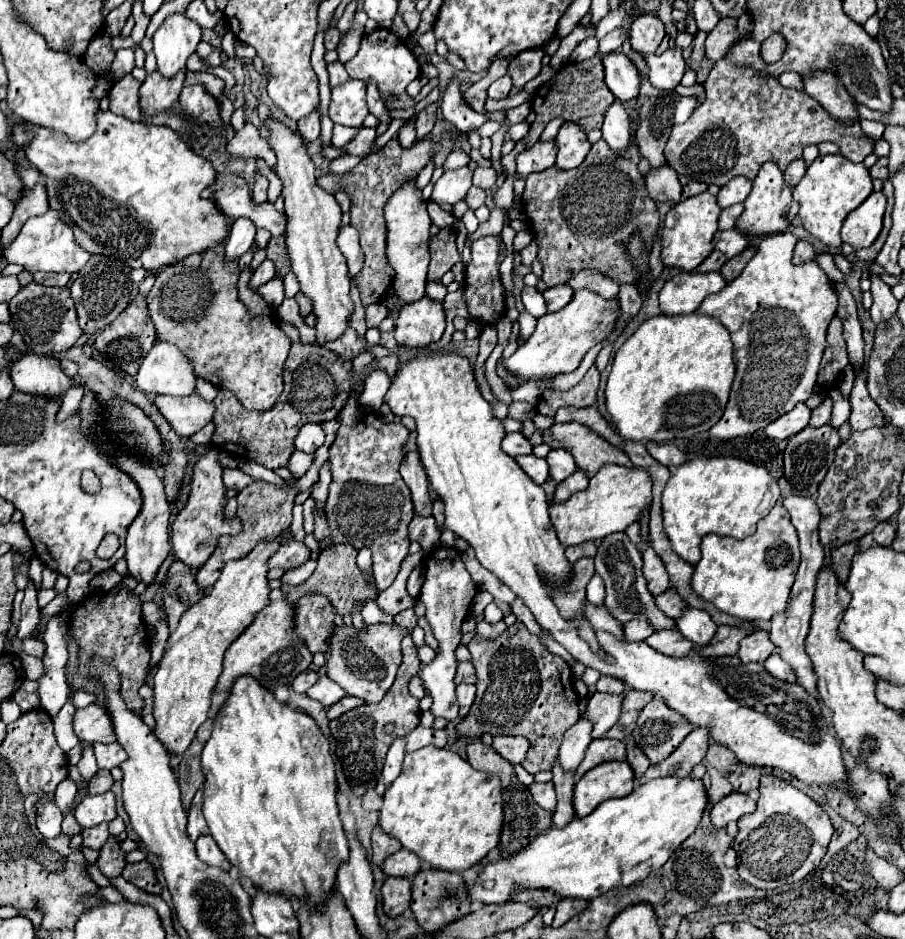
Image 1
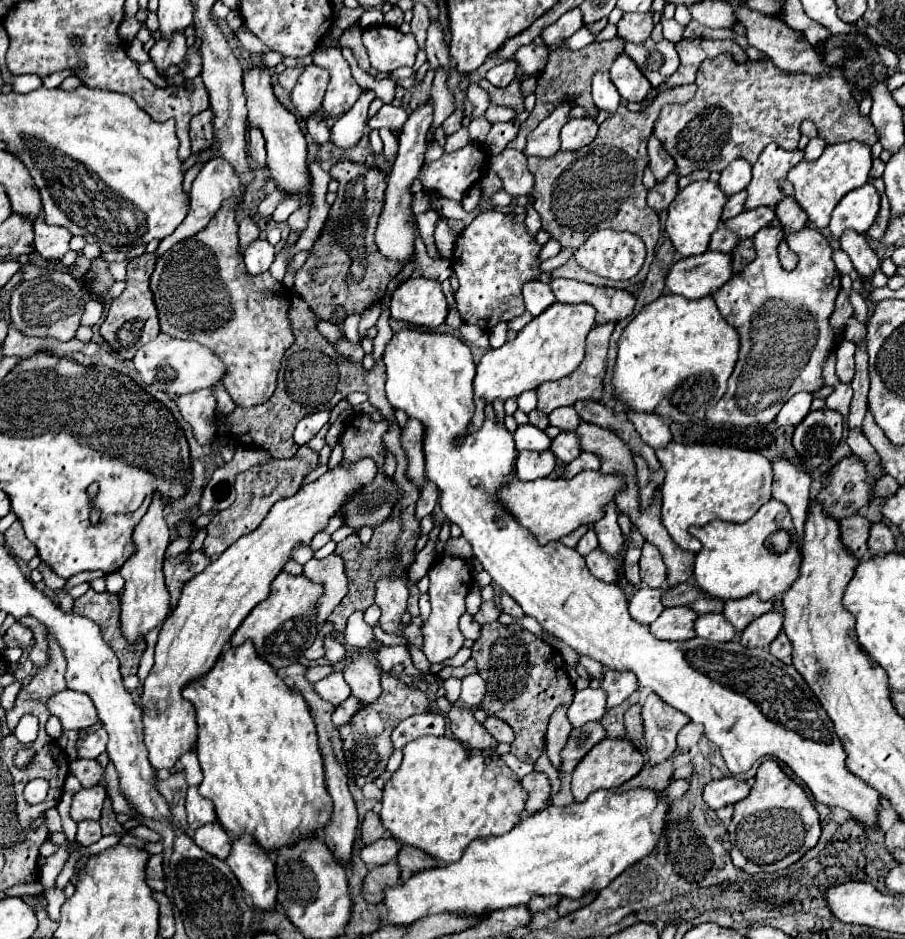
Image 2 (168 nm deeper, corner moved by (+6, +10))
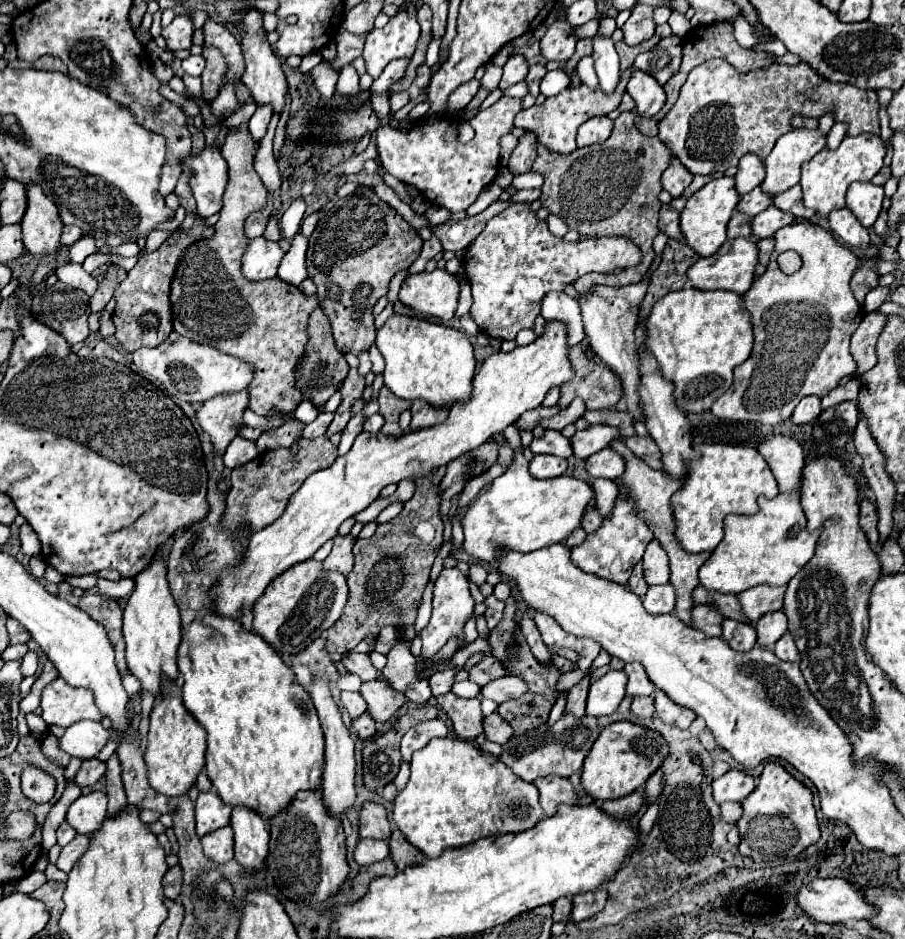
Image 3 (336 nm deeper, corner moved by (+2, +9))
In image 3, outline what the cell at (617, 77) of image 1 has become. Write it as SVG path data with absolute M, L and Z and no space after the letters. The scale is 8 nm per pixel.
M633 69L627 83L627 93L633 97L637 105L637 113L645 117L653 117L665 103L663 87L651 75L639 69Z

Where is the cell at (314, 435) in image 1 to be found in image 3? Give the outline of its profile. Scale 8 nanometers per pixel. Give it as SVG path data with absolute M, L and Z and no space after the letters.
M325 411L319 413L317 419L315 419L313 423L305 425L305 429L303 429L303 437L305 437L305 439L315 439L315 437L325 435L325 431L327 431L327 427L329 427L331 421L333 421L333 413L325 413Z

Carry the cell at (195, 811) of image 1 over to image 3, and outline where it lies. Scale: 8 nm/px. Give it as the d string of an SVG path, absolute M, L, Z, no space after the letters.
M199 791L199 797L195 801L195 819L199 837L229 825L229 817L231 807L227 807L215 791Z

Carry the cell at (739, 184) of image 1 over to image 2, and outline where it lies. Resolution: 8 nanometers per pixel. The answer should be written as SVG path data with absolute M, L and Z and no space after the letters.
M733 160L723 172L721 172L721 180L719 186L723 188L723 192L727 196L737 194L741 190L747 188L747 184L751 182L751 164L747 160Z

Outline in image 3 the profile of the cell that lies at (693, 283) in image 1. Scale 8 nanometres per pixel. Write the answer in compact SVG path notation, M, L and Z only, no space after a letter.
M751 235L749 239L733 239L733 241L725 241L721 245L721 249L711 255L711 257L701 257L697 259L697 263L691 265L691 269L687 271L687 279L691 283L693 289L699 291L717 291L717 289L725 289L725 291L733 291L737 295L743 295L753 279L755 279L755 265L757 265L757 247L755 247L755 237Z

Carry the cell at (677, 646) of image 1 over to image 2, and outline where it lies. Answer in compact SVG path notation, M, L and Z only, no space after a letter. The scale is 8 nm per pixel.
M687 606L665 608L651 624L651 632L659 640L691 640L695 636L695 614Z

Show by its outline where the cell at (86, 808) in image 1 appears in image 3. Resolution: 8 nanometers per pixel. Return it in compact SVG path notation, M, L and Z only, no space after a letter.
M91 791L89 795L81 795L67 811L67 823L77 831L77 833L95 833L99 831L99 827L103 825L105 819L105 811L107 811L107 795L103 791Z

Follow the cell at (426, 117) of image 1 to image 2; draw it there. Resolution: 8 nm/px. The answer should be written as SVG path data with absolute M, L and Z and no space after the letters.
M429 68L427 74L423 76L423 80L415 86L415 92L413 92L411 100L409 100L409 108L411 108L411 110L415 110L415 106L427 102L427 98L431 96L431 84L433 84L433 70Z

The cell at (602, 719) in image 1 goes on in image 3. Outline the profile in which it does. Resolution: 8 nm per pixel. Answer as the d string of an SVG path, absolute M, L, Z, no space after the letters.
M627 663L623 671L629 677L627 683L627 697L637 697L637 695L651 695L655 691L655 685L647 679L647 673L643 671L641 663Z

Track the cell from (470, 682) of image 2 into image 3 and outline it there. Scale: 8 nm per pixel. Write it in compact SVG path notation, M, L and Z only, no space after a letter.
M499 677L499 679L493 679L491 683L487 683L485 687L481 687L481 697L485 699L491 699L495 701L497 705L501 705L503 701L509 701L509 699L515 699L519 695L523 695L527 691L527 685L523 681L519 681L519 677Z

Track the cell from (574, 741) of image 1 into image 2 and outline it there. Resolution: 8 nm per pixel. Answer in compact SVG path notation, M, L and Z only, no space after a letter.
M585 688L575 694L573 704L569 706L569 722L573 724L573 728L579 728L589 720L601 720L601 716L605 714L605 704L607 694L603 694L601 688Z

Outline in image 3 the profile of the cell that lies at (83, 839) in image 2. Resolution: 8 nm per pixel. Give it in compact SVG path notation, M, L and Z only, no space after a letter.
M77 835L69 845L63 847L61 855L59 855L59 861L57 861L57 867L61 871L71 871L71 865L89 849L89 843L91 843L91 835Z

